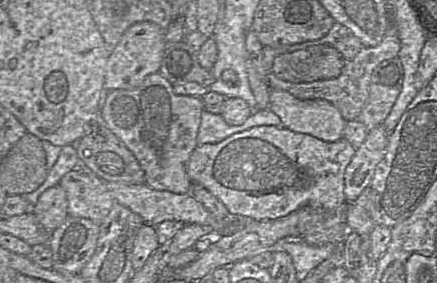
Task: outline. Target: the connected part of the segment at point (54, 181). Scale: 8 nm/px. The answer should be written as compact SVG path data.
M66 145L61 148L55 164L49 169L45 181L33 192L24 194L24 198L32 206L35 205L39 196L48 188L58 185L60 179L71 170L80 166L80 160L76 148L73 145Z

